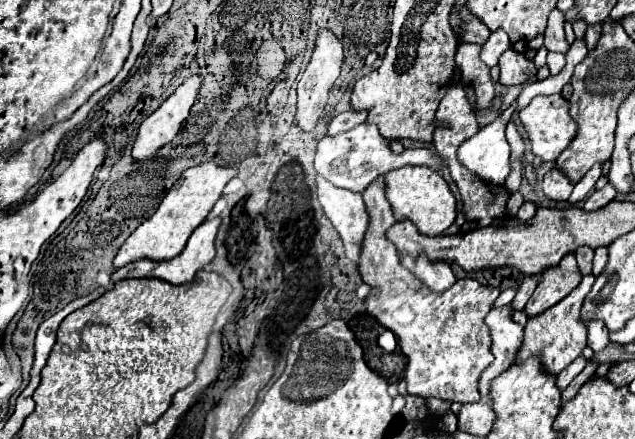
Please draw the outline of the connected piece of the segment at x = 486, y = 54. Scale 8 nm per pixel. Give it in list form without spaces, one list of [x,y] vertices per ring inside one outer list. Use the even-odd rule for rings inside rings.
[[[494,31],[490,33],[488,41],[482,45],[480,51],[480,59],[488,65],[494,67],[498,63],[498,57],[508,49],[508,35],[504,35],[504,31]]]

